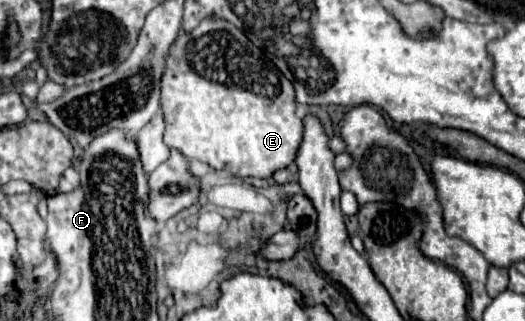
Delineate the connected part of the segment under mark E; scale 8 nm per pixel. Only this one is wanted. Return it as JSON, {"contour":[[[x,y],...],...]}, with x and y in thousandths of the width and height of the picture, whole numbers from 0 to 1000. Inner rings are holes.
{"contour":[[[400,50],[389,56],[366,100],[343,100],[324,150],[324,168],[316,174],[316,218],[305,255],[305,343],[316,380],[316,455],[343,467],[358,492],[362,536],[381,558],[385,601],[394,611],[396,626],[379,657],[379,682],[385,688],[402,679],[404,660],[413,660],[425,679],[413,720],[398,729],[379,723],[377,757],[404,757],[392,754],[389,735],[419,729],[430,685],[438,698],[446,685],[453,692],[453,673],[474,667],[474,648],[497,645],[488,642],[497,636],[490,614],[459,601],[459,555],[514,555],[520,542],[528,573],[562,564],[554,533],[533,530],[560,505],[575,436],[575,374],[560,349],[560,268],[530,212],[522,212],[522,199],[510,193],[510,174],[491,143],[484,143],[442,69]]]}

